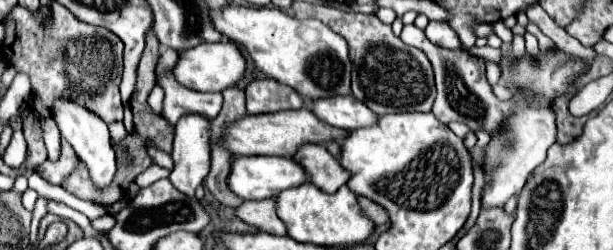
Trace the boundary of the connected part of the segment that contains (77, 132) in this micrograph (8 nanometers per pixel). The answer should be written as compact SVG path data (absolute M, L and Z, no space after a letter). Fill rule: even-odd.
M58 100L54 104L54 120L60 128L60 134L74 146L78 158L82 162L86 162L86 168L90 172L90 180L98 190L108 188L114 182L114 174L116 174L116 156L114 156L114 148L110 144L110 134L108 134L108 126L102 122L102 118L90 114L90 110L74 104L74 102L66 102L66 100Z

